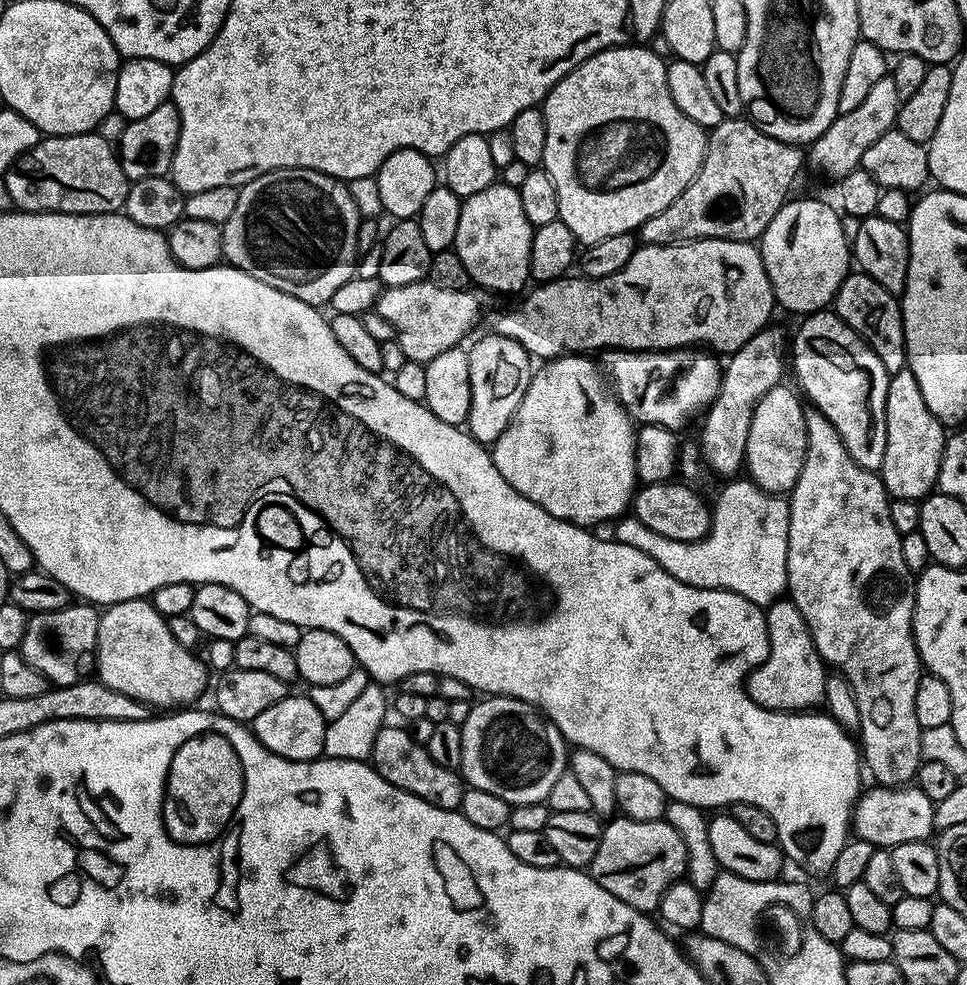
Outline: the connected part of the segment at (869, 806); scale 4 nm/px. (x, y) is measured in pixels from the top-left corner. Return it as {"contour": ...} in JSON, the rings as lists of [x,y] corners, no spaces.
{"contour":[[[872,786],[872,789],[861,791],[852,809],[851,831],[857,837],[870,842],[877,849],[890,850],[902,846],[902,842],[928,840],[934,832],[934,810],[936,805],[929,793],[913,786],[885,788]]]}

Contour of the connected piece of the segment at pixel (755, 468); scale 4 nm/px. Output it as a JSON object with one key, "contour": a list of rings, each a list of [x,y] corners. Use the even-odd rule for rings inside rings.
{"contour":[[[784,387],[770,389],[754,406],[744,454],[747,479],[752,480],[762,490],[777,494],[787,493],[796,485],[806,454],[805,405],[795,391],[792,393]]]}

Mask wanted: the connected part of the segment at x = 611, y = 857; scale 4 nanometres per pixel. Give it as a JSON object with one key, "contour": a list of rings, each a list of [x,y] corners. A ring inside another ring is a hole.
{"contour":[[[620,814],[604,824],[604,833],[598,842],[598,854],[594,854],[590,865],[590,876],[595,880],[596,887],[601,888],[605,894],[618,898],[629,910],[652,914],[659,909],[662,894],[666,894],[675,880],[685,879],[687,870],[686,842],[682,842],[682,834],[678,834],[678,830],[674,830],[674,826],[670,826],[667,820],[642,822]]]}

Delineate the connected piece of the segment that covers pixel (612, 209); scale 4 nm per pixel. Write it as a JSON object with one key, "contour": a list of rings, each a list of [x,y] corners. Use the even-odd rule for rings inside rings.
{"contour":[[[636,42],[621,44],[619,48],[607,48],[590,59],[583,60],[577,68],[570,70],[570,74],[563,76],[542,101],[546,122],[546,150],[542,168],[550,174],[554,190],[558,190],[558,219],[570,226],[570,234],[574,234],[574,238],[581,245],[602,242],[602,238],[610,238],[614,234],[635,233],[647,220],[654,218],[654,214],[666,210],[666,206],[670,206],[670,202],[674,202],[674,198],[678,198],[678,194],[682,194],[682,190],[690,186],[702,166],[708,149],[708,137],[705,129],[698,126],[698,122],[690,122],[690,118],[686,118],[686,114],[682,114],[682,110],[674,106],[674,98],[670,98],[670,90],[666,87],[667,69],[665,57],[651,52],[648,46],[641,46]]]}

